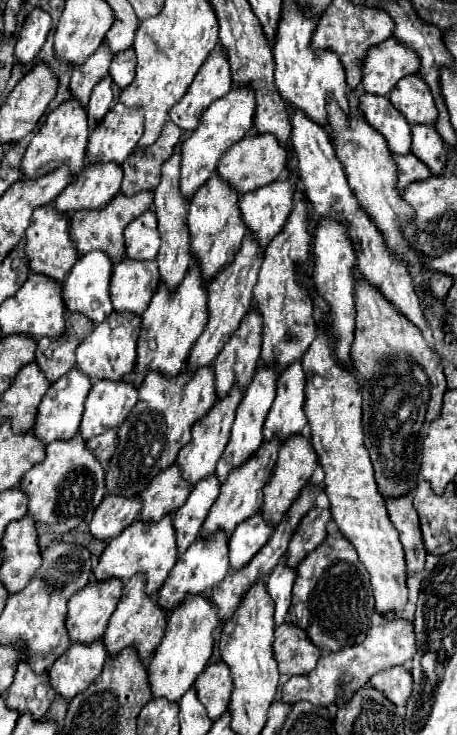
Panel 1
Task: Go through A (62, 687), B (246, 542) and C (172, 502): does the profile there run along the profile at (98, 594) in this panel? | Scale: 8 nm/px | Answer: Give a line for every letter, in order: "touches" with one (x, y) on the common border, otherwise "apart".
A: touches (86, 643)
B: apart
C: apart

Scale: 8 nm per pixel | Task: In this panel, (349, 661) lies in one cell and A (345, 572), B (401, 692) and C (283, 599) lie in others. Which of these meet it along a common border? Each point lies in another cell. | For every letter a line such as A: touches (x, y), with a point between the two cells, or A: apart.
A: touches (352, 644)
B: touches (382, 671)
C: apart

